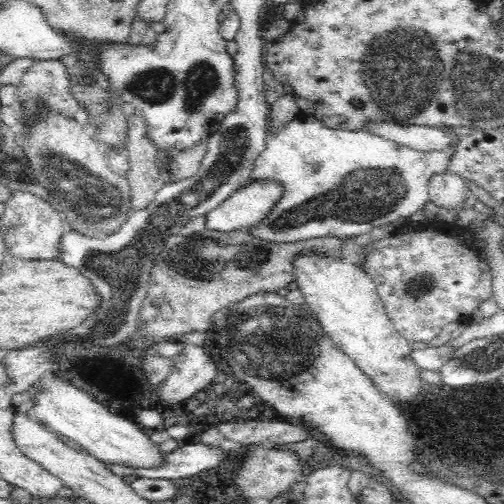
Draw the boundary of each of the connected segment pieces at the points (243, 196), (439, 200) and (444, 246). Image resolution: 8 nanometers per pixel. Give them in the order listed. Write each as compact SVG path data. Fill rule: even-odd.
M252 181L237 188L206 217L205 228L220 233L256 226L278 202L282 187L274 181Z
M447 170L428 178L429 200L439 208L456 209L473 201L464 179Z
M441 221L425 222L416 228L404 230L403 233L395 232L390 237L374 242L364 263L364 271L376 283L377 293L394 329L410 342L430 342L449 323L460 322L461 318L479 309L484 300L493 298L491 269L482 246L468 231L458 230L454 224Z

